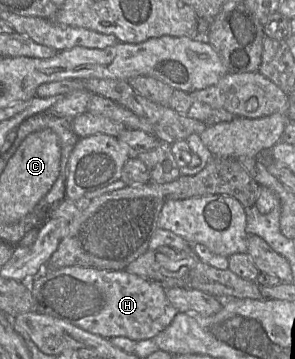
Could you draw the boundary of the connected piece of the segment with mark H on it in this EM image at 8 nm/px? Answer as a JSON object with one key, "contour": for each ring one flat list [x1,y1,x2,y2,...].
{"contour":[[67,266,40,275,27,284,36,301,37,312,108,339,118,336,136,342,153,339,178,313,167,299,164,287,126,270]]}

